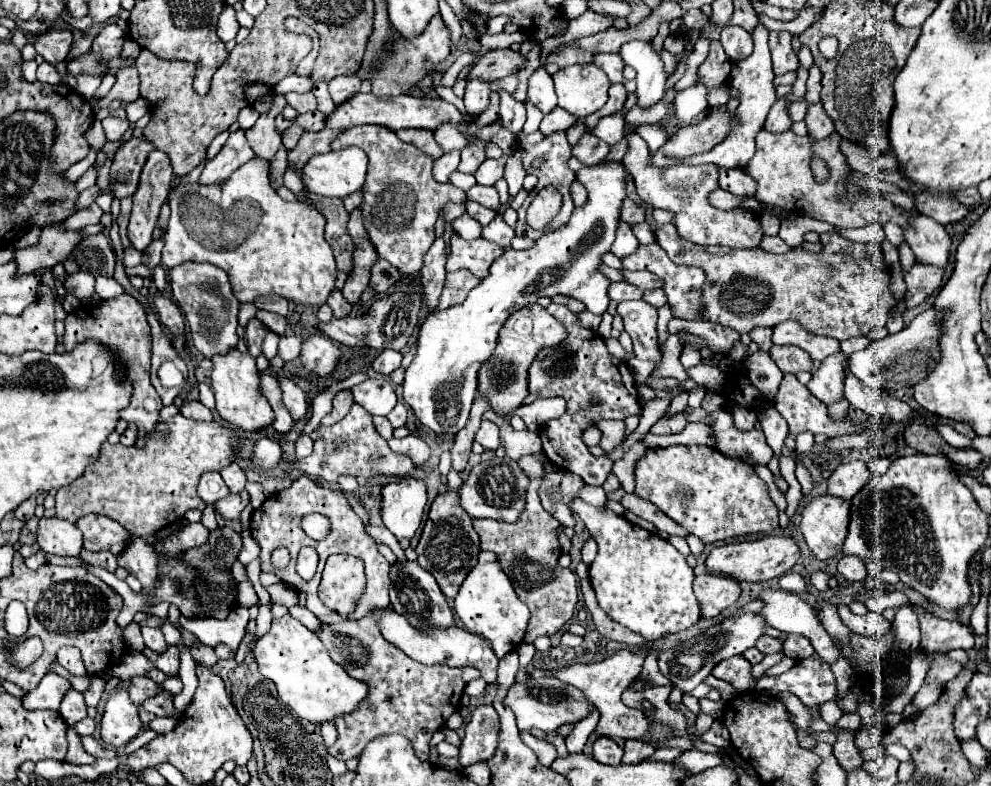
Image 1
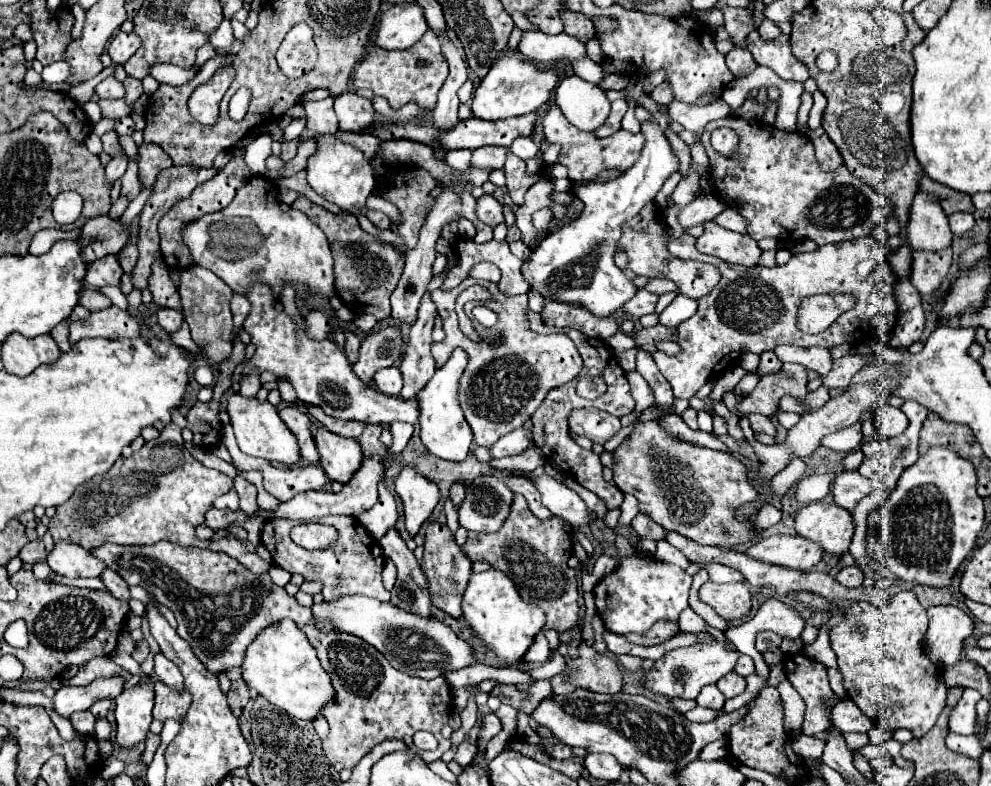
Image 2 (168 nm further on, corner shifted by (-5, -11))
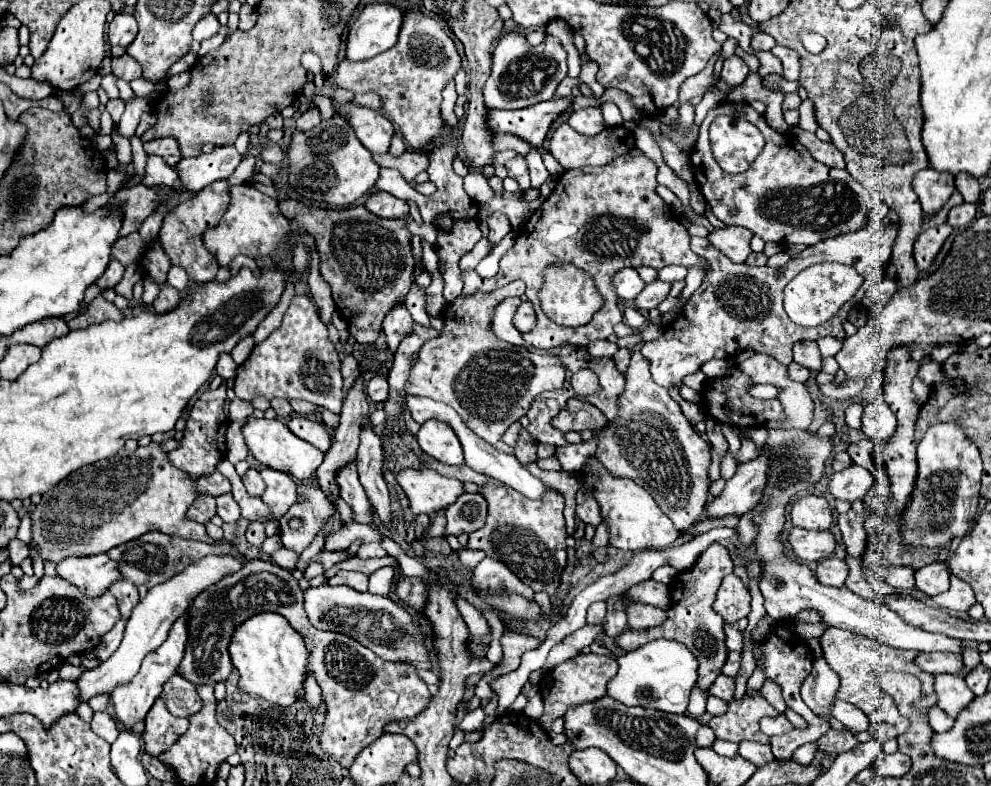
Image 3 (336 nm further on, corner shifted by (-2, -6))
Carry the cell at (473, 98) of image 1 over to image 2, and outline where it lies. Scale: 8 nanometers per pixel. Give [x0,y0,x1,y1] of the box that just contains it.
[470,54,558,120]

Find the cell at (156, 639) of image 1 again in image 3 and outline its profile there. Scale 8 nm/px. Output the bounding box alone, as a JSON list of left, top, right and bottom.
[161,675,203,717]

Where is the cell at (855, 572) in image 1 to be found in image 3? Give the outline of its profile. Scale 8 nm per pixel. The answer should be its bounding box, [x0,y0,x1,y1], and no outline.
[815,559,847,587]

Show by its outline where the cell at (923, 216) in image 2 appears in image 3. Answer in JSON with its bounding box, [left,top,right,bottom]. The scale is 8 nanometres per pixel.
[913,167,955,215]

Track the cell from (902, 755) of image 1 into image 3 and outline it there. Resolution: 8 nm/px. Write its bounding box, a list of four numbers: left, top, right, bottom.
[817,729,859,755]

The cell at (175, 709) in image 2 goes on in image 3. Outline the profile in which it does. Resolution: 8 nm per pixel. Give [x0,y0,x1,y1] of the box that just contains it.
[143,699,189,757]

